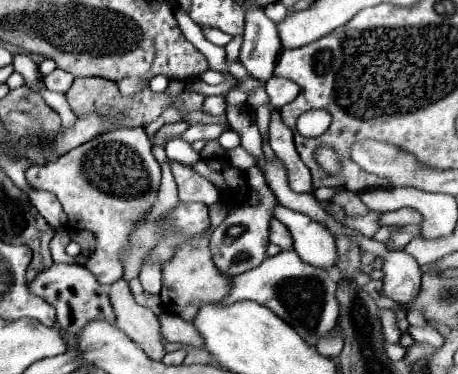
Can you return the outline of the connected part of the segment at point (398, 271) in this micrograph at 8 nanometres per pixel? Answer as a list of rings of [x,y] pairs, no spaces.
[[[388,251],[384,259],[384,293],[396,303],[408,303],[420,289],[420,265],[404,251]]]

